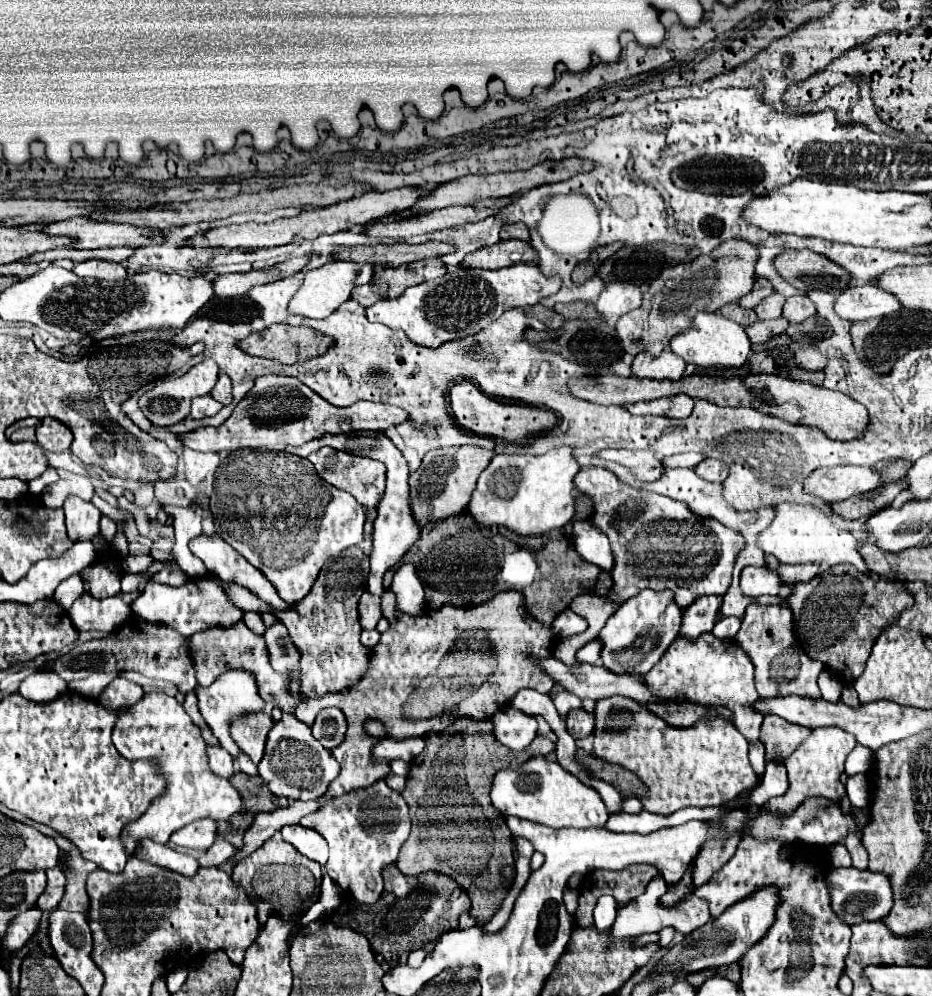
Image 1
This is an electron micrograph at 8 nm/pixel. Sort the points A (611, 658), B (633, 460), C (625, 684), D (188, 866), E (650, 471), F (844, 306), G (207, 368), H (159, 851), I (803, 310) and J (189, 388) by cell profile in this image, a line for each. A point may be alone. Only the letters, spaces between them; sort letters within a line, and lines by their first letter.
A
B E
C
D H
F
G J
I

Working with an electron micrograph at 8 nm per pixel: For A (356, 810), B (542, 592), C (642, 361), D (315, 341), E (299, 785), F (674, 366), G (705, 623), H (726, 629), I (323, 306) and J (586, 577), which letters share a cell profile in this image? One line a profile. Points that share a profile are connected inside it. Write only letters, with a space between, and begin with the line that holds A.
A
B J
C F
D
E
G
H
I

